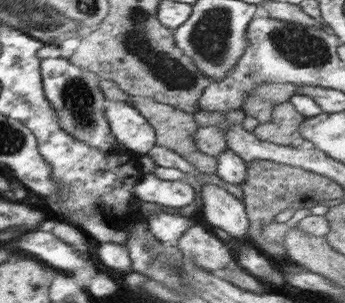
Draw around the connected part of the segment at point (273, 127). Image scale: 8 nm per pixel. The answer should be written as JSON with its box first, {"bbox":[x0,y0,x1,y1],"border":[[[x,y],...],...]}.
{"bbox":[253,101,303,145],"border":[[[288,101],[280,103],[277,111],[273,113],[273,119],[259,121],[253,135],[258,140],[275,145],[289,145],[291,134],[299,131],[299,124],[303,118]]]}

